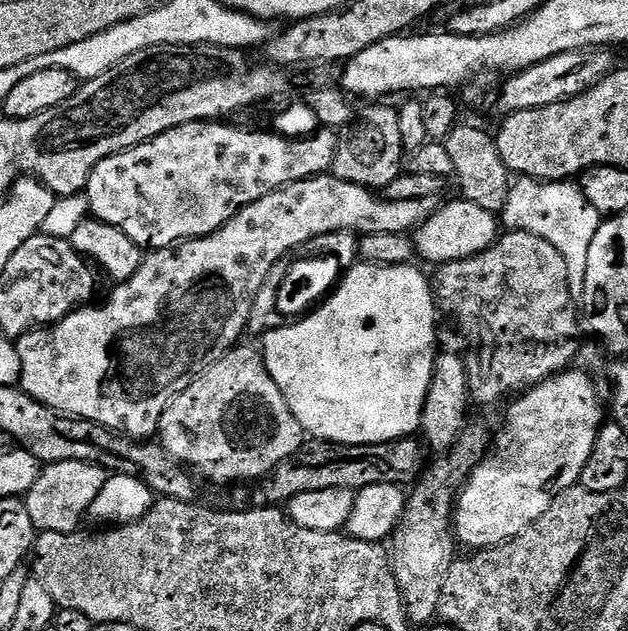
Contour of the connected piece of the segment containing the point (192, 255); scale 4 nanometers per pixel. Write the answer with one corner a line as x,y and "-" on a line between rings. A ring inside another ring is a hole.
333,173
314,175
311,179
302,179
296,183
278,187
273,193
253,201
253,205
242,207
224,227
217,229
212,235
206,235
200,239
189,239
176,246
165,247
162,251
151,251
144,254
143,264
139,266
137,273
133,273
133,277
122,280
116,286
119,288
108,297
107,303
101,304
100,307
95,307
96,305
80,307
78,311
70,311
60,323
56,323
52,327
40,327
34,331
27,332
26,335
18,336
17,350
21,361
19,383
22,391
28,394
29,397
51,408
52,412
58,413
60,416
82,420
84,423
96,423
97,426
103,426
111,432
118,433
120,436
130,440
147,441
145,439
149,438
150,435
152,438
158,432
159,421
163,418
163,414
167,411
172,399
180,395
195,376
201,374
209,365
213,365
221,356
226,355
232,347
242,340
239,338
245,335
248,330
250,310
253,309
254,299
257,297
258,291
261,289
263,282
266,281
266,278
269,277
274,263
287,251
293,250
295,246
299,246
311,238
321,237
322,234
348,232
362,233
363,235
372,235
373,233
401,233
406,235
419,228
434,213
436,206
437,203
434,198
389,200
380,197
369,187
362,187
360,184
338,179

